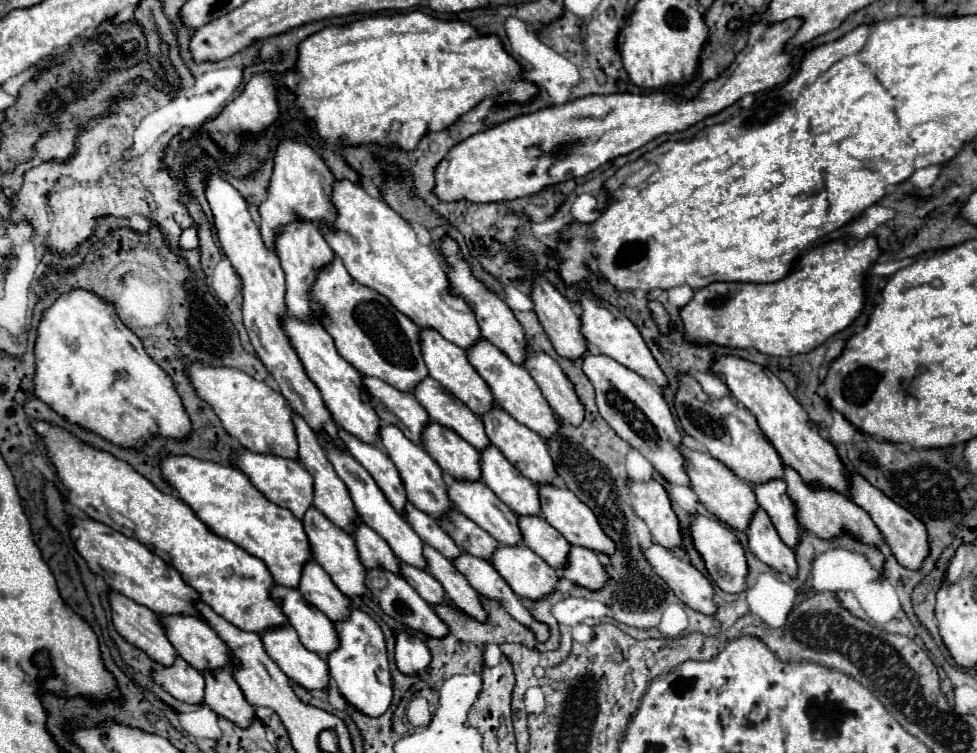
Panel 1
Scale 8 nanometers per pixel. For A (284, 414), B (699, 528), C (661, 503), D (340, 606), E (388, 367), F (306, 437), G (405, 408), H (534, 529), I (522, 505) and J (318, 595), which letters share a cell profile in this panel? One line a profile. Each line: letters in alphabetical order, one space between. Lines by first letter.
A
B
C
D J
E
F
G
H
I

